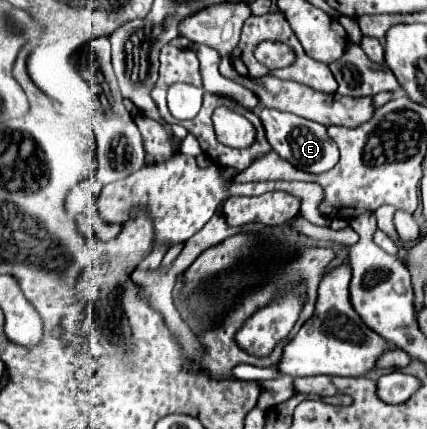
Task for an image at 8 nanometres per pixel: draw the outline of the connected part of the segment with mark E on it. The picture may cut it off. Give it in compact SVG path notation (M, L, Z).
M263 108L259 112L259 118L265 126L265 134L267 134L271 148L283 160L291 162L295 168L305 170L305 172L313 172L313 174L321 174L321 172L331 170L339 162L337 144L329 138L327 128L323 124L317 124L313 120L305 120L305 118L289 114L289 112L279 112L273 108Z

